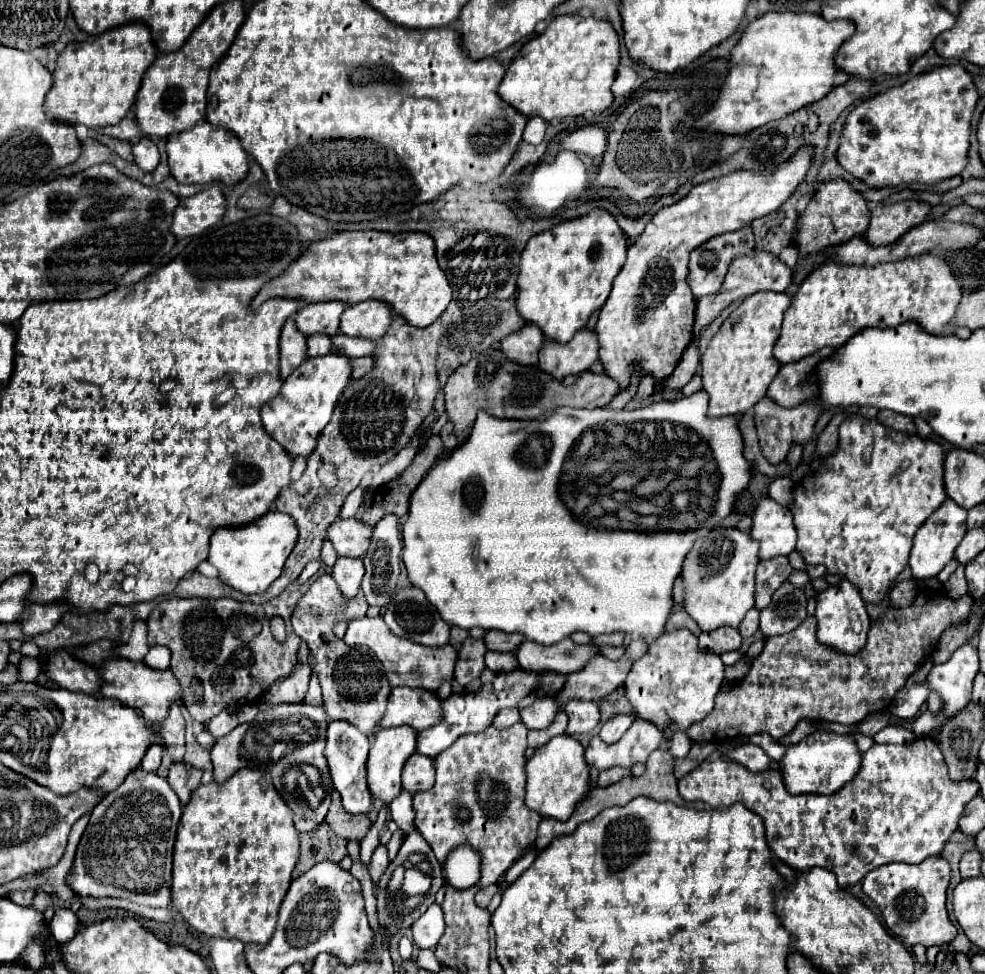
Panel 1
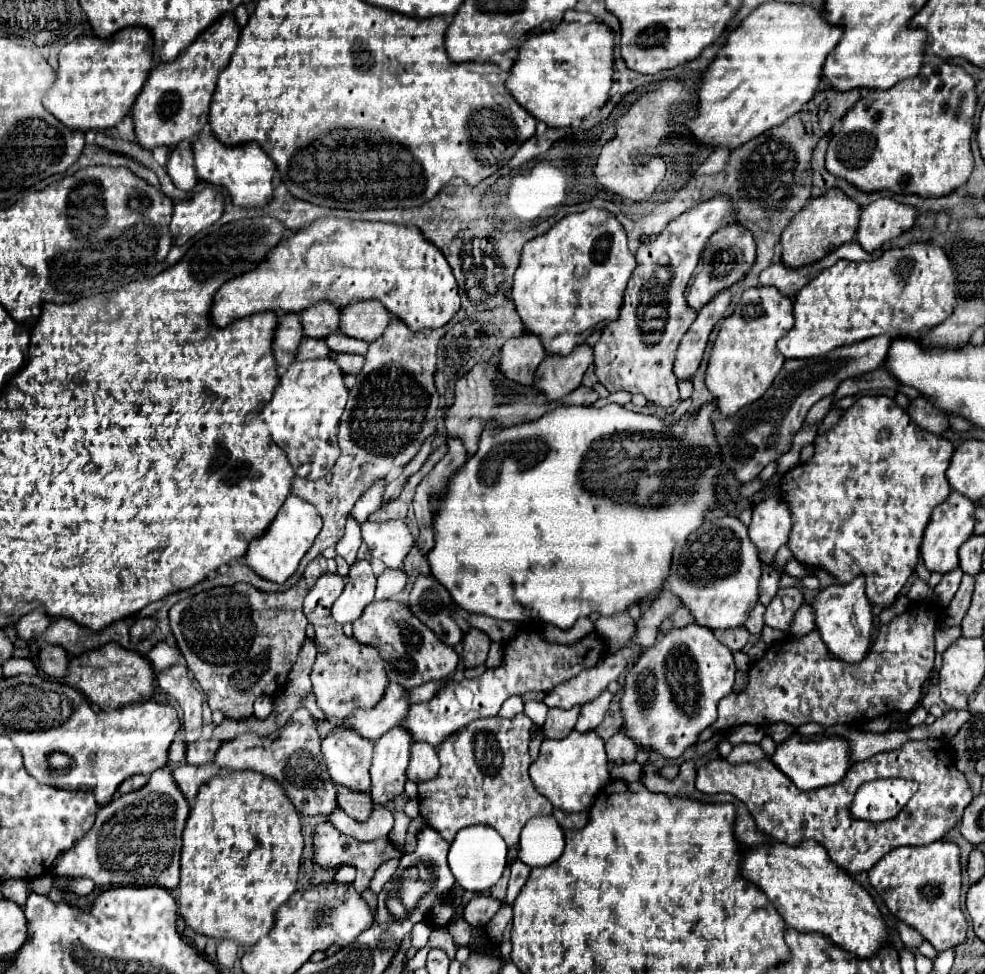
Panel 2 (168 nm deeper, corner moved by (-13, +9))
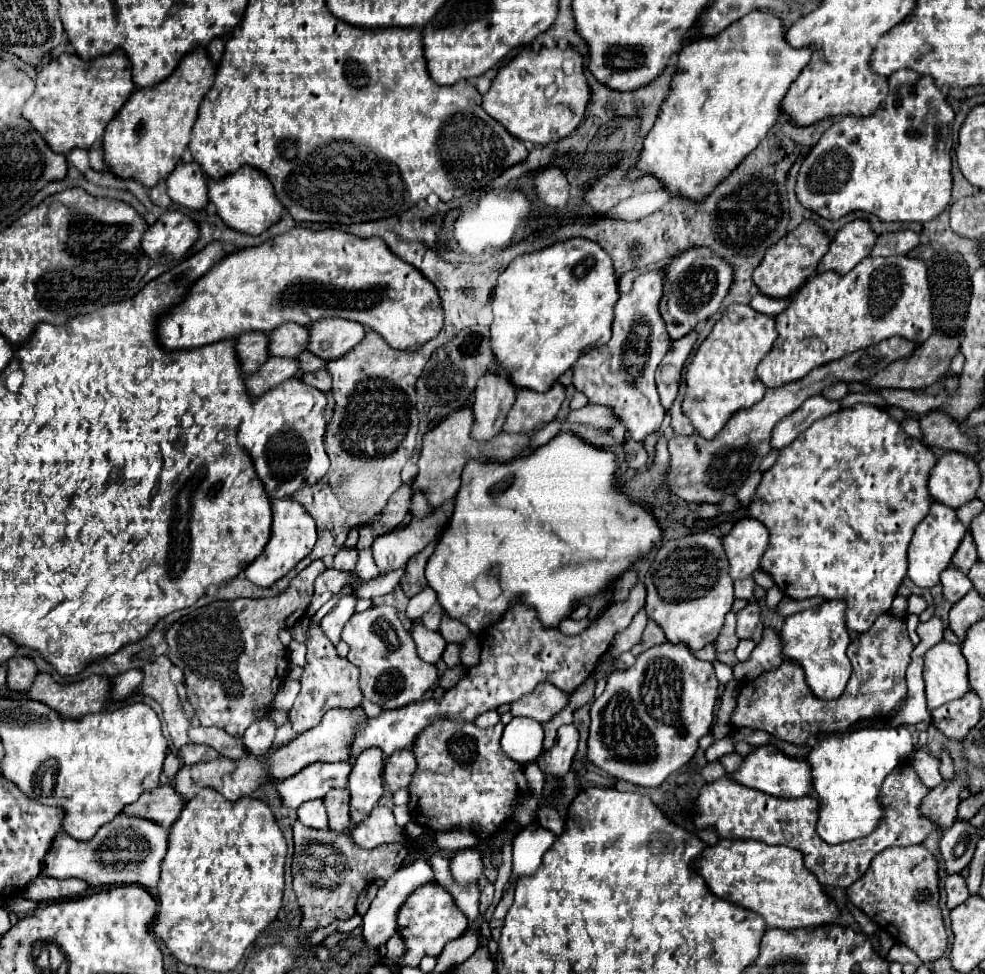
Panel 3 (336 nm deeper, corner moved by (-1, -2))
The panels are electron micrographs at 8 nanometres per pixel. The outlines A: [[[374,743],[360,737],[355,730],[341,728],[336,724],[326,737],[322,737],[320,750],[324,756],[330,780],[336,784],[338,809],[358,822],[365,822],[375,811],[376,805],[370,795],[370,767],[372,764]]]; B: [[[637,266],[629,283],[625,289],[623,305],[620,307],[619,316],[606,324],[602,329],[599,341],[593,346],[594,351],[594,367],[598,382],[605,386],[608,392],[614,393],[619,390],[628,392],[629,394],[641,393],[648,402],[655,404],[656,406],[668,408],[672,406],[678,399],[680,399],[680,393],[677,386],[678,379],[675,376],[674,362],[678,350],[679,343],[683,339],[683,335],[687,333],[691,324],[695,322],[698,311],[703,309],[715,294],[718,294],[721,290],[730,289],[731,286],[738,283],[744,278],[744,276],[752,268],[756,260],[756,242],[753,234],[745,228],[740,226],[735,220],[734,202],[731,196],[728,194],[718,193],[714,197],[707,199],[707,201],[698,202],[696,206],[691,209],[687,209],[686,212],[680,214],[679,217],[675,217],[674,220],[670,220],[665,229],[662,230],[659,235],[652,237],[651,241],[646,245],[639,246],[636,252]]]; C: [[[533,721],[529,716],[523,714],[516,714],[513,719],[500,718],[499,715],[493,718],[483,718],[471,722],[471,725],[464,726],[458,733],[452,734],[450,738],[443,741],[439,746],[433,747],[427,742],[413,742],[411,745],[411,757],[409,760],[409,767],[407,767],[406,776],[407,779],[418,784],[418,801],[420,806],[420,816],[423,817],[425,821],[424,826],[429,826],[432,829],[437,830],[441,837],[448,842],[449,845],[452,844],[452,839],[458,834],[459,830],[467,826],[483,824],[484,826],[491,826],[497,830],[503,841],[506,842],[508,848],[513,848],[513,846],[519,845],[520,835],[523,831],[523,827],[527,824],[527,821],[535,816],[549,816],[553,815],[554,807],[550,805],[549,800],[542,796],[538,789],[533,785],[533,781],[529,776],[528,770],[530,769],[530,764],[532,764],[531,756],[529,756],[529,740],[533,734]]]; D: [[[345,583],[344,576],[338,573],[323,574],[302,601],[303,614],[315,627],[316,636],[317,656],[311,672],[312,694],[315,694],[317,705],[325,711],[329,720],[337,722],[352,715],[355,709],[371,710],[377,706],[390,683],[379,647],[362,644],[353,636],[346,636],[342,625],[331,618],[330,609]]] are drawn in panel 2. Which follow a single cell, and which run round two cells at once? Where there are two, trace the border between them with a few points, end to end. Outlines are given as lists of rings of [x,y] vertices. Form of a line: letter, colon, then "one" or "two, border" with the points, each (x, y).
A: two, border (336, 785), (339, 784), (350, 789), (369, 793)
B: two, border (735, 223), (719, 229), (706, 242), (687, 283), (685, 299), (697, 311)
C: two, border (435, 747), (434, 750), (439, 760), (438, 771), (434, 777), (425, 779), (418, 784)
D: one

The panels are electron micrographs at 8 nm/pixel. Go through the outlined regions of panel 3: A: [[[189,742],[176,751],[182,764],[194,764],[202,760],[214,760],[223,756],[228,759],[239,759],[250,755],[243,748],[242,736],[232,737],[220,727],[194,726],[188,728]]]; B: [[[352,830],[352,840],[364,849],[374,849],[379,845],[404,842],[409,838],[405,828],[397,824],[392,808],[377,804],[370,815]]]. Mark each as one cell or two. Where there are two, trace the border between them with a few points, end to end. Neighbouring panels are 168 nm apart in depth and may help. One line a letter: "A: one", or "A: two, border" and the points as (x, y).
A: two, border (189, 742), (207, 744), (220, 755)
B: one

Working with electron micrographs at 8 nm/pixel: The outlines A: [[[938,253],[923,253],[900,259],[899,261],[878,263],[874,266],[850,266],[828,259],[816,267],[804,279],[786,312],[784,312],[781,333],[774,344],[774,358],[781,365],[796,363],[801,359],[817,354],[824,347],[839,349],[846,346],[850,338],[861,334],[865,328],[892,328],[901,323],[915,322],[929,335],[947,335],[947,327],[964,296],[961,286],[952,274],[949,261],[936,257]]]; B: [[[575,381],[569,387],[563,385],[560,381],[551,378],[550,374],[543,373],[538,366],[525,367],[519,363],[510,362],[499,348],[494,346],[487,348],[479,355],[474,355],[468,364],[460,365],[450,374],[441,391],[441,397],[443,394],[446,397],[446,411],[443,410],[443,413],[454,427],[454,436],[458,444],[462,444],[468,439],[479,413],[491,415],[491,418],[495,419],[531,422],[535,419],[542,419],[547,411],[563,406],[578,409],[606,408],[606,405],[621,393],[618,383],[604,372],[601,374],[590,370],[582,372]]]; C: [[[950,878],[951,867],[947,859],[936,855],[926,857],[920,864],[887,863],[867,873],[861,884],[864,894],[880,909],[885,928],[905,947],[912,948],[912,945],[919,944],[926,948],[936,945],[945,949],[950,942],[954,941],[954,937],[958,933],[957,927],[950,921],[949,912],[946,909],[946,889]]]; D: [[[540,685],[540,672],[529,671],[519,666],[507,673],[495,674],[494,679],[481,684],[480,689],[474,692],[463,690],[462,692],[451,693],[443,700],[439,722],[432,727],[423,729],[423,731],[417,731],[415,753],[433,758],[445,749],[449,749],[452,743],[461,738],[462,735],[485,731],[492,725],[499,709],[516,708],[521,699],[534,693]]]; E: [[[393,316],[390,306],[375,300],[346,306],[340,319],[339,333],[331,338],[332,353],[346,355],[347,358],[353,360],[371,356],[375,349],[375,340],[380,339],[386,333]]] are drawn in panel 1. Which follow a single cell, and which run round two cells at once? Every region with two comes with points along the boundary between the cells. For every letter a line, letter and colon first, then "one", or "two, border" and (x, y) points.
A: one
B: one
C: one
D: one
E: two, border (339, 333), (357, 337), (374, 340)

